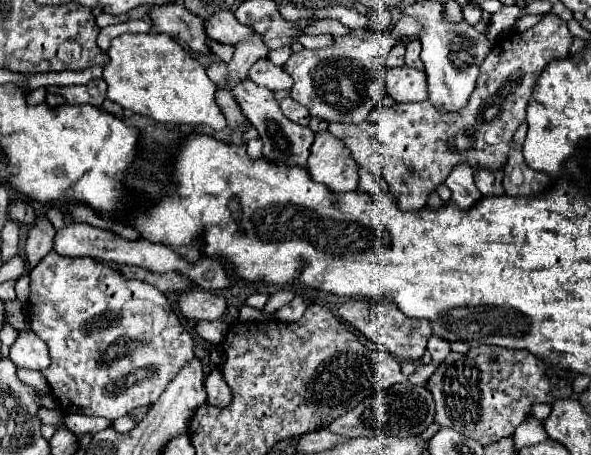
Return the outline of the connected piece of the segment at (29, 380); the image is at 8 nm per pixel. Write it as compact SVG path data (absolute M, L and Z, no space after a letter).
M18 368L18 378L20 378L24 384L28 384L30 388L34 388L34 390L38 390L38 392L42 392L42 394L46 394L48 388L50 388L50 386L46 384L46 378L42 378L42 374L36 372L36 370Z

